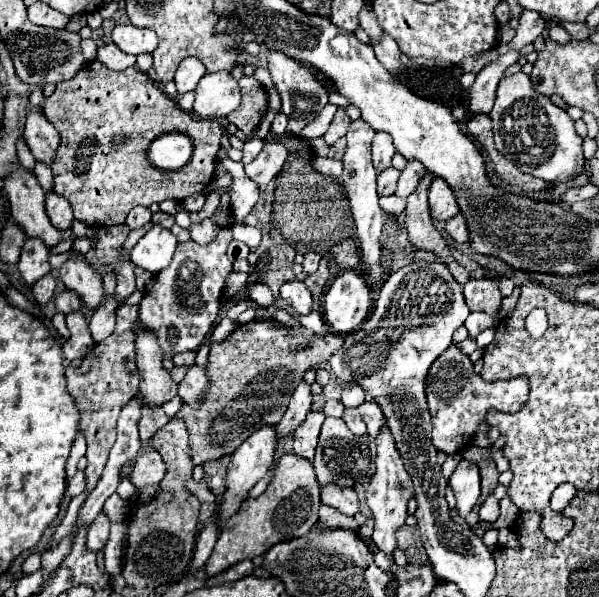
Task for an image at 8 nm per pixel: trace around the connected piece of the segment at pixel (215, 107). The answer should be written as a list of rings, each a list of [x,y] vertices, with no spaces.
[[[228,70],[204,74],[194,92],[196,92],[196,100],[194,100],[192,110],[200,118],[226,118],[232,110],[236,110],[240,106],[240,88]]]

